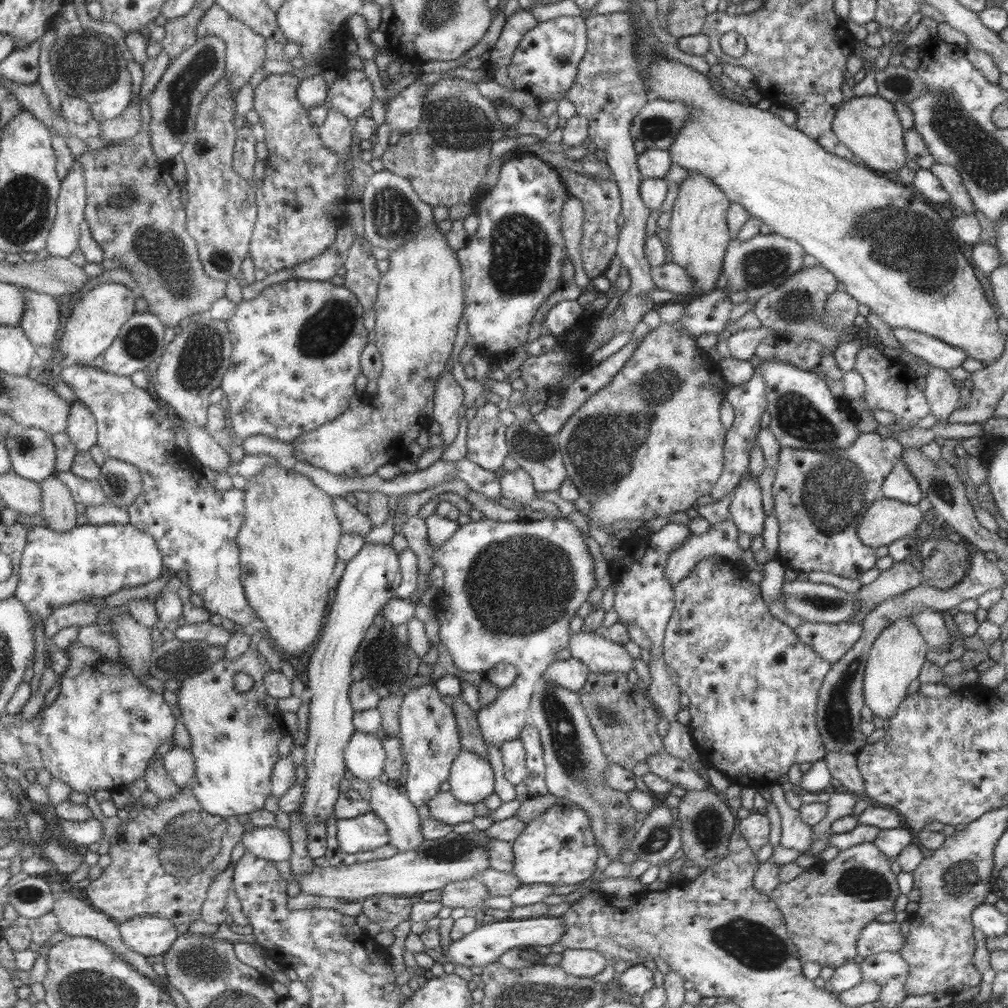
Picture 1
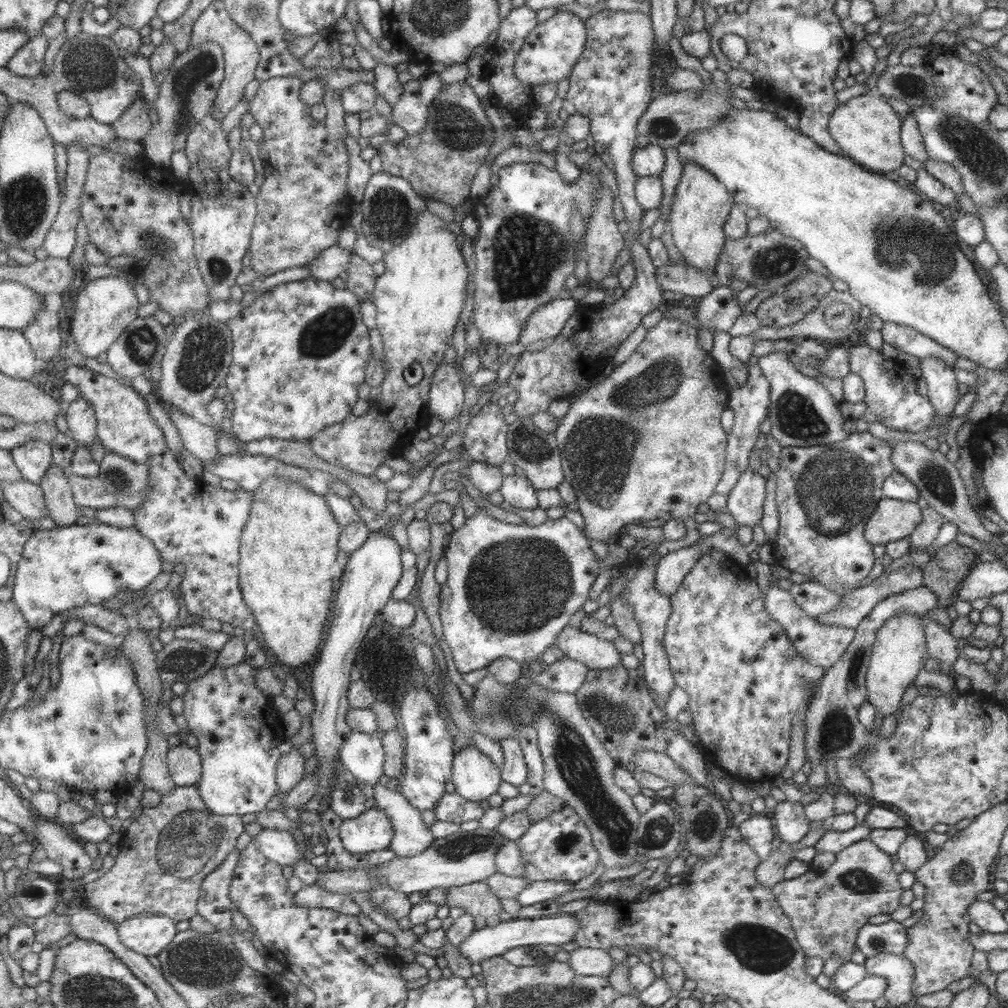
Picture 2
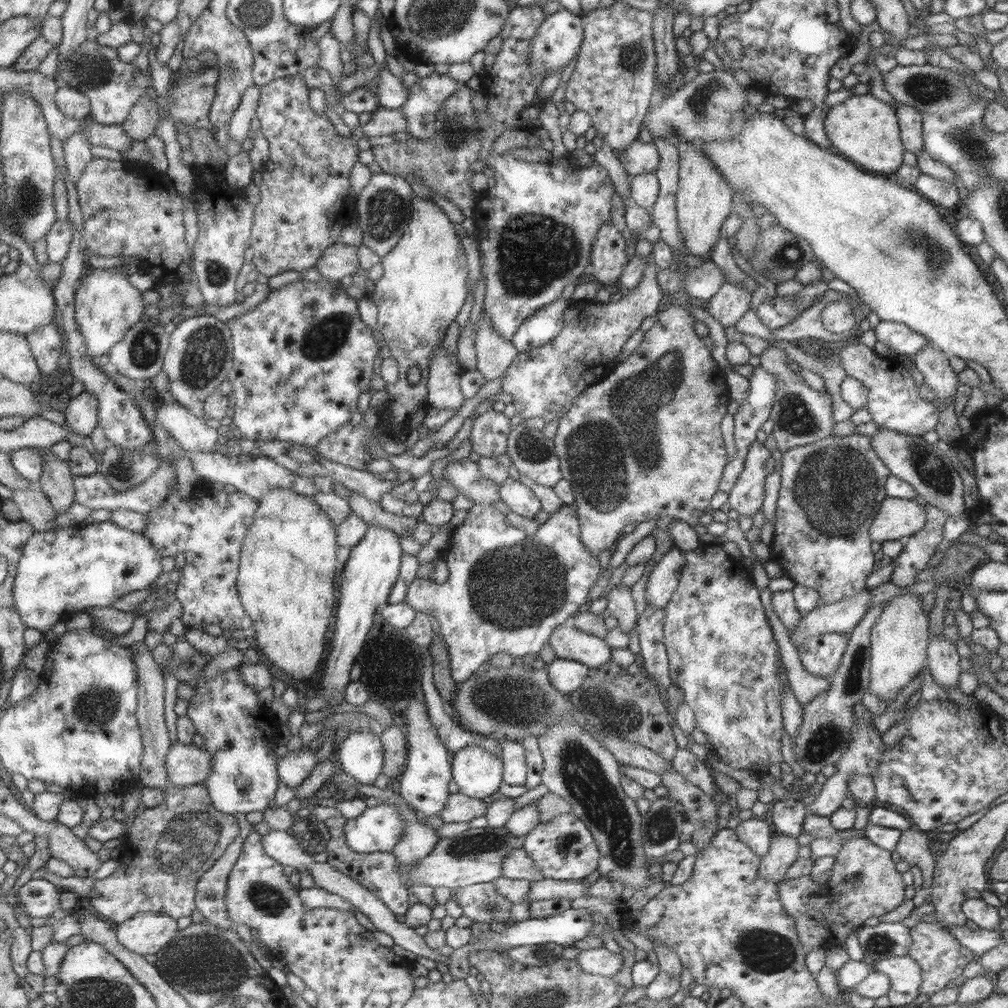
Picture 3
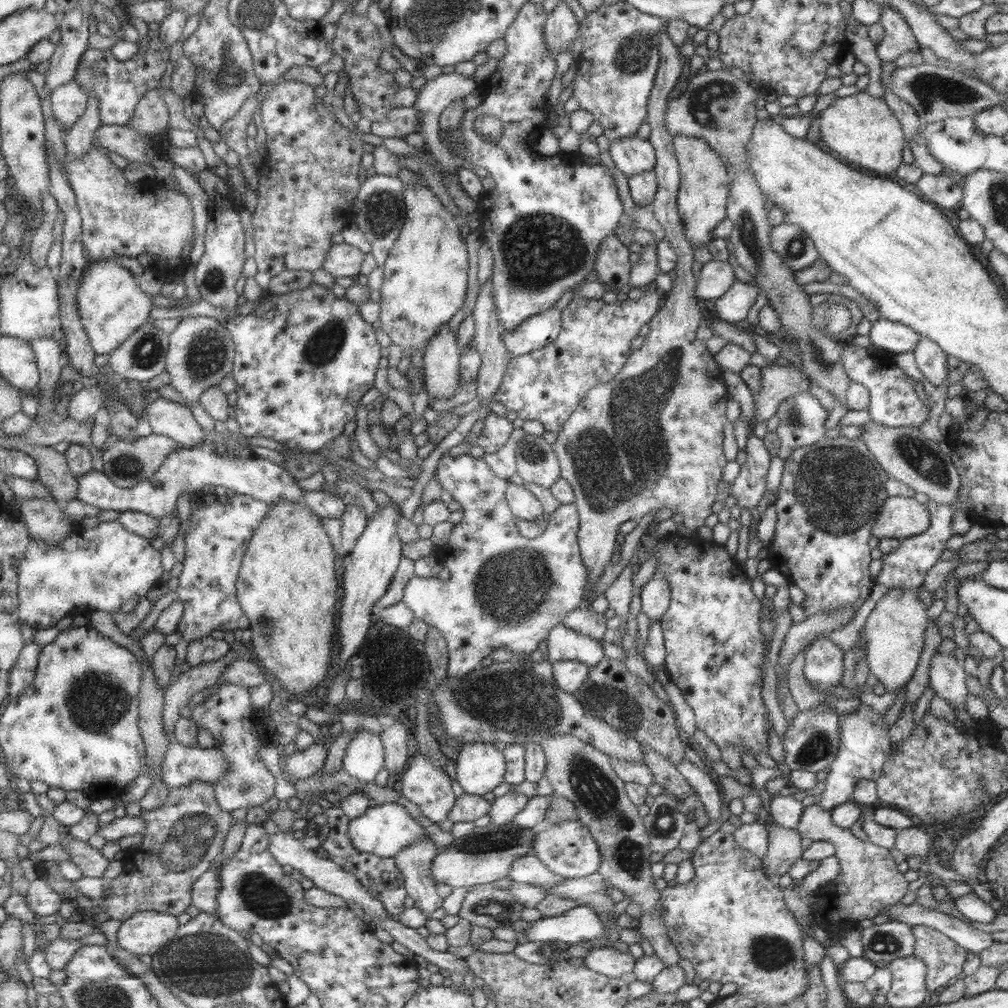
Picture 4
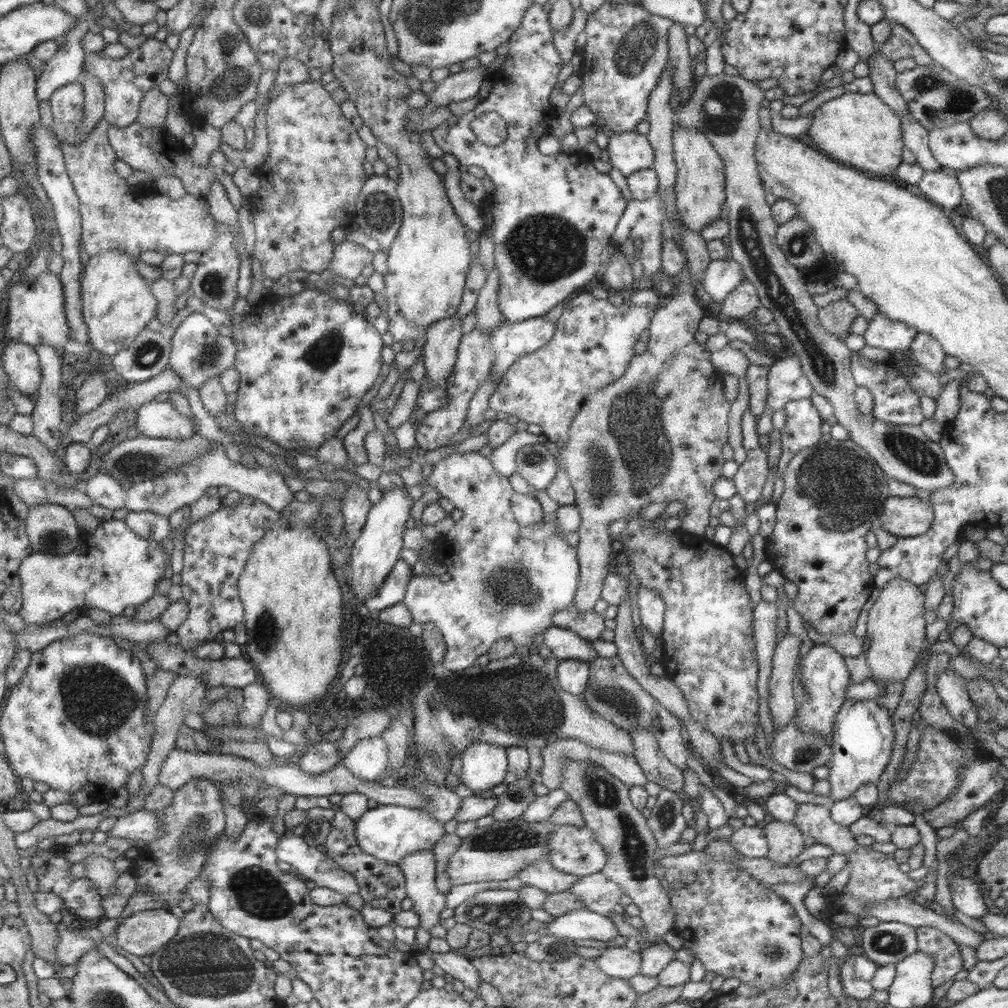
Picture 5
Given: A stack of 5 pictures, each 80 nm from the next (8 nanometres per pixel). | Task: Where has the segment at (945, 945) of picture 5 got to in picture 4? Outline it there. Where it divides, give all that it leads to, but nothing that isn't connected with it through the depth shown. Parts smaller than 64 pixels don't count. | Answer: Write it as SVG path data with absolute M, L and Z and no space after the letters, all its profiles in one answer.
M912 926L913 934L913 956L920 958L926 966L925 988L931 992L938 992L949 986L949 980L955 978L961 972L961 966L965 962L966 949L957 946L948 936L937 932L929 926Z

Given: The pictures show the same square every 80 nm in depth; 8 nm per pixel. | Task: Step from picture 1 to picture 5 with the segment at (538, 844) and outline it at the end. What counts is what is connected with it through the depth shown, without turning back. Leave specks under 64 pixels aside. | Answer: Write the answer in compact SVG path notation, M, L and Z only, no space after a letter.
M563 824L549 834L549 853L545 860L559 872L587 876L605 866L607 856L585 826Z

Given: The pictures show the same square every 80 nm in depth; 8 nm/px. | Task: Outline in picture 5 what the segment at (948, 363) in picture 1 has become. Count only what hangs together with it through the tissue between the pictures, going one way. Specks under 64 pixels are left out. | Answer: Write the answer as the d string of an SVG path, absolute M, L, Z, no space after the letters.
M878 312L868 320L867 328L861 336L867 346L893 352L907 349L915 333L916 330L912 326L887 318Z

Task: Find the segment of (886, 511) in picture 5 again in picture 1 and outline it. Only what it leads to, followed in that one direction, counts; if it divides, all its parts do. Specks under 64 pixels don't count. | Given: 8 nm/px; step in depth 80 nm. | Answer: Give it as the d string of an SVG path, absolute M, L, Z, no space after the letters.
M881 496L869 504L856 531L864 545L876 549L905 535L910 536L922 518L917 505Z

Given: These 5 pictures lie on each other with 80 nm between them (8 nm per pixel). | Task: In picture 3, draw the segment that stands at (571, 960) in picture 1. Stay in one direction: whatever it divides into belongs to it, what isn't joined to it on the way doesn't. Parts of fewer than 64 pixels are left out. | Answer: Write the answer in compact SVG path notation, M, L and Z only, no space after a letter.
M603 946L579 950L575 960L583 972L598 974L607 978L611 978L613 974L617 974L621 970L621 966L623 966L621 955L609 951Z

